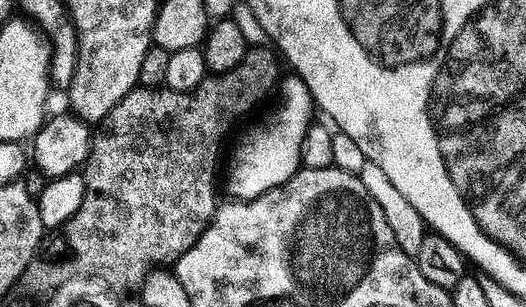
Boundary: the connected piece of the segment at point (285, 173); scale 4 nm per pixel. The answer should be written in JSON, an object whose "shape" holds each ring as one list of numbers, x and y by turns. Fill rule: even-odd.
{"shape":[[298,75,284,80,281,85,283,102,279,110,264,125,259,125,251,133,251,141,235,149,235,158,231,161,231,170,225,173,225,189,232,193,235,201,253,201,284,185,290,177,295,176,303,160,303,144,307,133,313,126,311,116,317,113,315,100,311,97,309,87]]}

